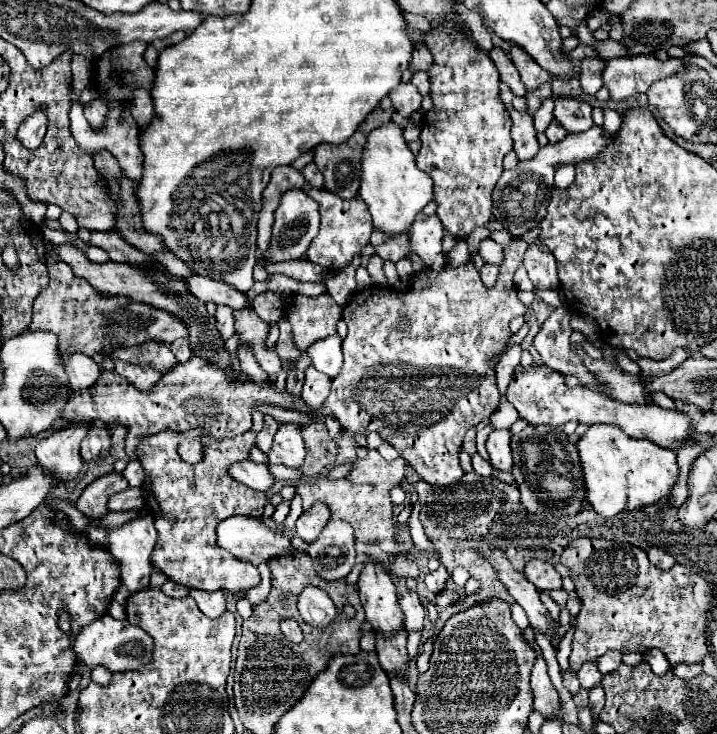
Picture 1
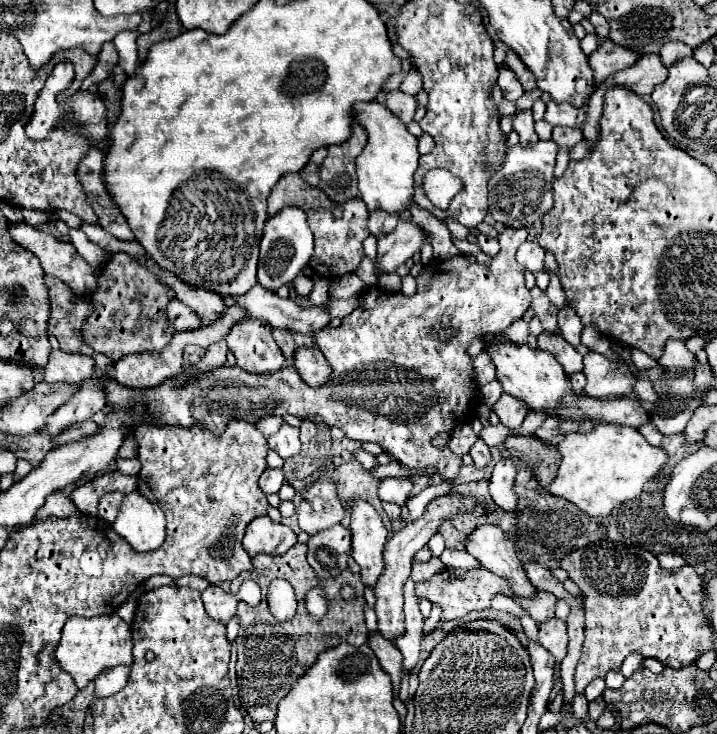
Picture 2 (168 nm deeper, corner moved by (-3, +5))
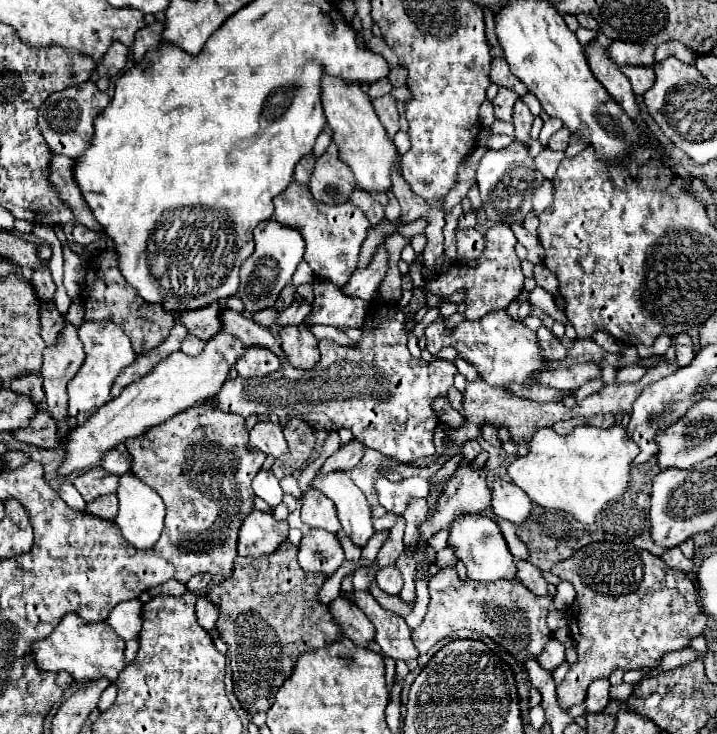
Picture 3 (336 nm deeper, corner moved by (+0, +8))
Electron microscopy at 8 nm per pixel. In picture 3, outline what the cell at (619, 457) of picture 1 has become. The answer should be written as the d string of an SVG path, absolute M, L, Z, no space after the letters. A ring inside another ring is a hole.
M619 415L607 429L577 425L571 433L557 435L551 427L545 427L533 435L529 453L511 463L511 481L521 487L533 503L579 515L581 523L591 525L609 501L625 493L631 463L637 455L639 447L627 435Z

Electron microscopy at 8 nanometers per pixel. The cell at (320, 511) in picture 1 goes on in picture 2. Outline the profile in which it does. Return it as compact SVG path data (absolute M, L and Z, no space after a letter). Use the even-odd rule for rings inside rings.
M318 478L300 498L298 524L304 532L316 534L318 530L332 528L346 520L344 506L336 496L332 478Z

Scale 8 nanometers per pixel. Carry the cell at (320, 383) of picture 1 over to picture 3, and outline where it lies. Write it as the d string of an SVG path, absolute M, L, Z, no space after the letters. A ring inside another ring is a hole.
M287 325L279 333L281 337L281 347L285 351L287 361L303 371L311 371L319 363L319 349L317 349L317 339L309 333L307 325Z

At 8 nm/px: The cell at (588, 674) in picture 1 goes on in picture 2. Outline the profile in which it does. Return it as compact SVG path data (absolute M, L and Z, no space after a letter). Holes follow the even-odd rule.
M596 678L596 680L592 680L592 682L588 684L588 688L586 688L584 696L588 698L588 702L592 702L592 700L600 698L600 696L602 696L602 692L604 692L604 680L602 680L602 678Z

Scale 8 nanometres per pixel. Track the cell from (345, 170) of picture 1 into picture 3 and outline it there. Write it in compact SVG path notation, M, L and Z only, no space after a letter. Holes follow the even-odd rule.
M331 143L325 155L317 159L309 189L313 199L321 203L345 203L357 189L353 171L341 159L339 147L335 143Z

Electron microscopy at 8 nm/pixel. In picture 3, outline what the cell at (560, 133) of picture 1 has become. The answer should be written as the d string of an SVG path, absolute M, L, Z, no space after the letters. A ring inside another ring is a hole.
M561 127L557 133L553 133L553 137L549 139L547 147L549 147L549 149L553 149L553 151L559 151L559 149L567 149L569 137L571 137L569 129L567 129L567 127Z

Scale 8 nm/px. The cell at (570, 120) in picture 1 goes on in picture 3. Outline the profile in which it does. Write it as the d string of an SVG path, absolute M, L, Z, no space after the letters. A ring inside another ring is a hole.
M549 117L549 119L543 123L543 129L541 129L539 141L541 141L543 145L547 145L549 137L551 137L555 131L559 131L561 127L563 127L563 121L561 121L561 119L557 119L557 117Z

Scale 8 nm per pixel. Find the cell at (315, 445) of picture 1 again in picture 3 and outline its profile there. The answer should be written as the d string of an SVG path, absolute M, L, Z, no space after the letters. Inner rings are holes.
M289 419L285 425L285 437L289 443L289 453L275 459L271 471L283 479L287 475L293 475L295 471L301 471L303 465L315 455L315 431L309 421L303 419Z

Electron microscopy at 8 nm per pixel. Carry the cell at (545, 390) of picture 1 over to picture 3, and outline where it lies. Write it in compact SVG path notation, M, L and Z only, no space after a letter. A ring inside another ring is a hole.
M505 311L487 313L477 321L463 321L453 329L439 323L435 325L435 337L425 337L425 339L431 355L437 355L441 347L447 345L455 347L459 355L479 371L481 379L493 387L507 389L511 383L537 385L535 375L543 373L549 365L549 361L543 357L535 331L527 329L523 323L515 323L513 319L509 319Z

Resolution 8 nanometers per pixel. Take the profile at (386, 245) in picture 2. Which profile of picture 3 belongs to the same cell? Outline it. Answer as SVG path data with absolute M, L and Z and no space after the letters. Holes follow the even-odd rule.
M385 243L377 245L377 251L365 271L355 271L345 287L341 287L343 293L349 293L349 297L375 297L375 291L379 289L381 281L385 279L389 269L389 253Z

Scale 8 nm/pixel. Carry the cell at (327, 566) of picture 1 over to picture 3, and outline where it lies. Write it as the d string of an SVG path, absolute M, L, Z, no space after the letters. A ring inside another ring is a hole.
M309 529L299 545L299 565L305 571L333 575L345 561L341 543L335 533L325 529Z

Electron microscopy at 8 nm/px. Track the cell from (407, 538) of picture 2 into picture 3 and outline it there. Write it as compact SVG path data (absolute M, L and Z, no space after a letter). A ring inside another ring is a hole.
M463 461L463 463L459 465L459 473L449 479L445 491L439 495L439 499L437 499L437 503L435 503L435 507L433 507L433 513L417 527L419 539L427 541L433 533L437 533L437 531L441 531L441 529L449 529L451 523L453 523L457 517L469 515L469 513L481 513L481 511L485 511L489 505L491 505L491 489L489 489L489 485L487 485L487 473L485 473L483 469L471 471L469 465Z

